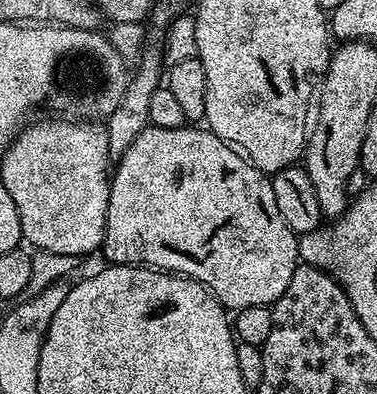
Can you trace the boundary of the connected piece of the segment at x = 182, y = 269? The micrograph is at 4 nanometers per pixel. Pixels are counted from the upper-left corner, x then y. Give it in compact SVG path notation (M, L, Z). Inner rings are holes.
M150 124L143 132L139 132L139 136L135 136L131 148L127 148L127 152L123 152L123 156L116 161L109 183L107 224L103 243L106 263L114 266L148 266L154 270L164 270L171 274L193 278L196 282L202 282L226 311L236 312L251 308L252 305L272 307L274 302L285 295L287 284L291 284L291 276L299 265L298 241L298 235L294 234L293 229L286 224L283 216L279 216L279 204L275 204L272 181L261 171L256 170L252 162L240 150L230 146L207 128L202 128L197 124L186 124L175 128L163 128Z

